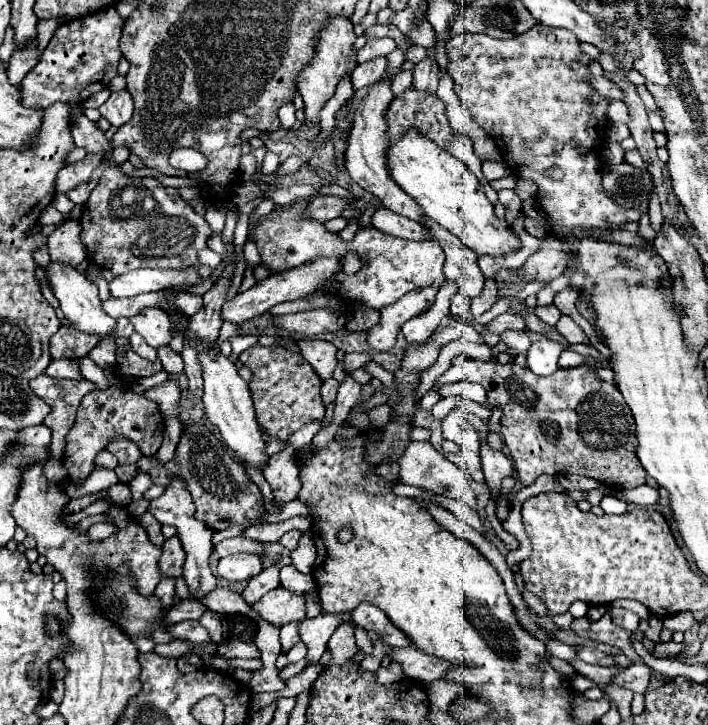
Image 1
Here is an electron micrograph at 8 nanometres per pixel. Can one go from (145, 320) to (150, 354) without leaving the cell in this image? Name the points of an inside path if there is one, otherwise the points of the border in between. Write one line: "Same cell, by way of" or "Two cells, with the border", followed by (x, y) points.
Two cells, with the border (134, 333), (139, 333), (145, 339), (145, 342), (149, 344), (149, 346), (152, 346), (153, 348), (157, 349)

